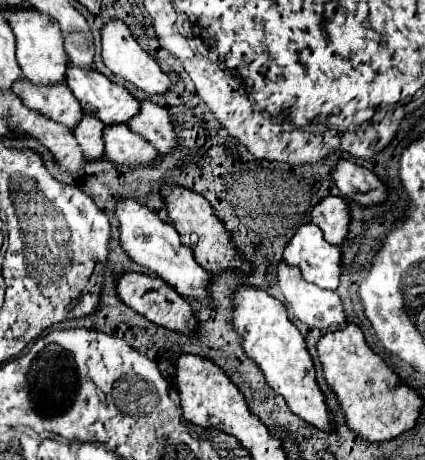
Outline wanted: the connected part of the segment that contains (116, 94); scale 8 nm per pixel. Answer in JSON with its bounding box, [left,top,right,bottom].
[65,65,139,123]

